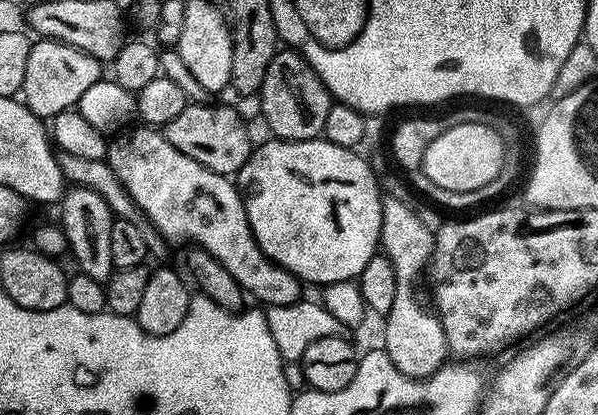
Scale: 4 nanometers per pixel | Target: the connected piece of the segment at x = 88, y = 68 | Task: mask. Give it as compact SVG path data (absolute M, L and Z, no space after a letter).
M38 38L27 57L27 71L23 73L23 85L19 95L25 106L43 121L54 115L76 108L79 97L103 78L102 60L91 57L79 49L54 39Z

